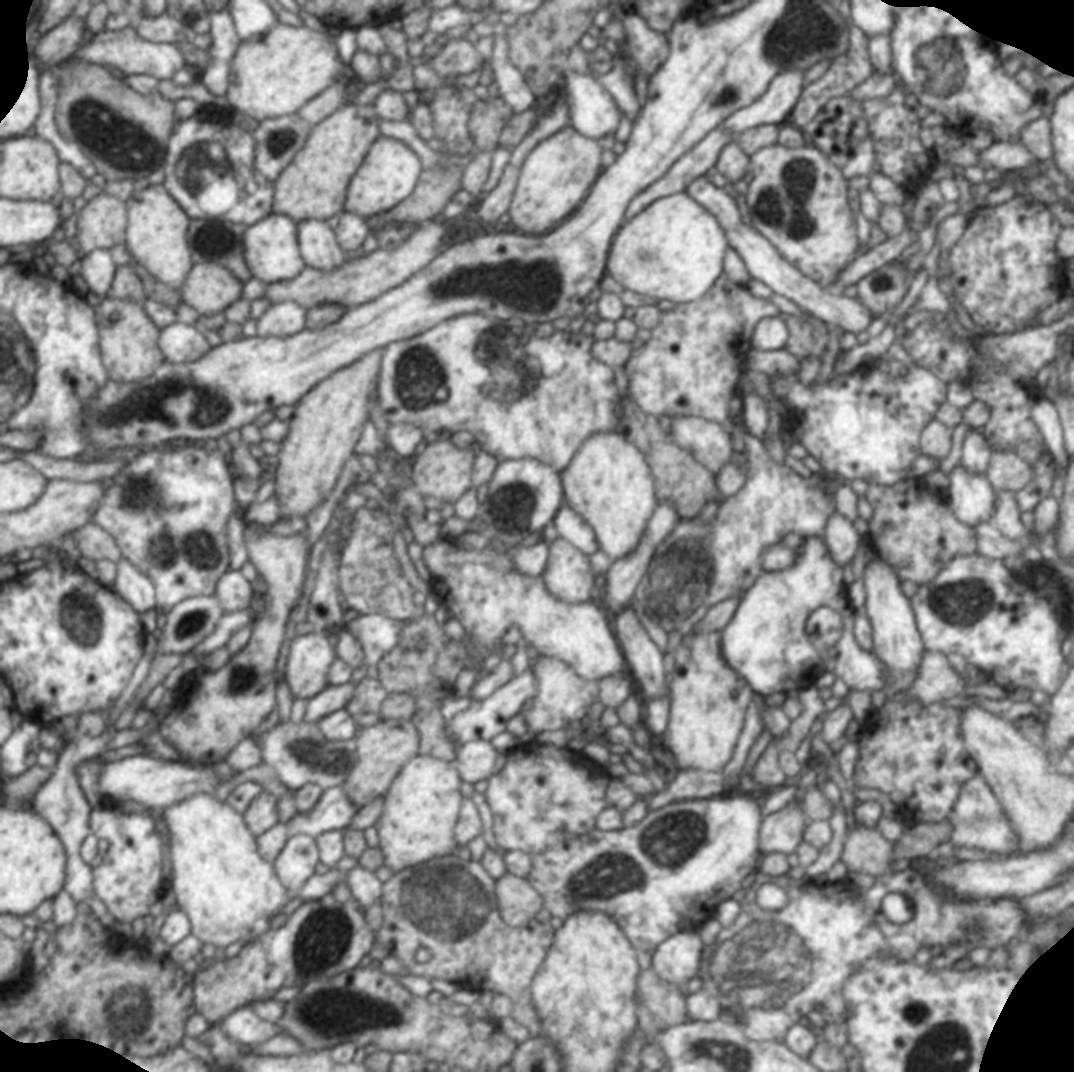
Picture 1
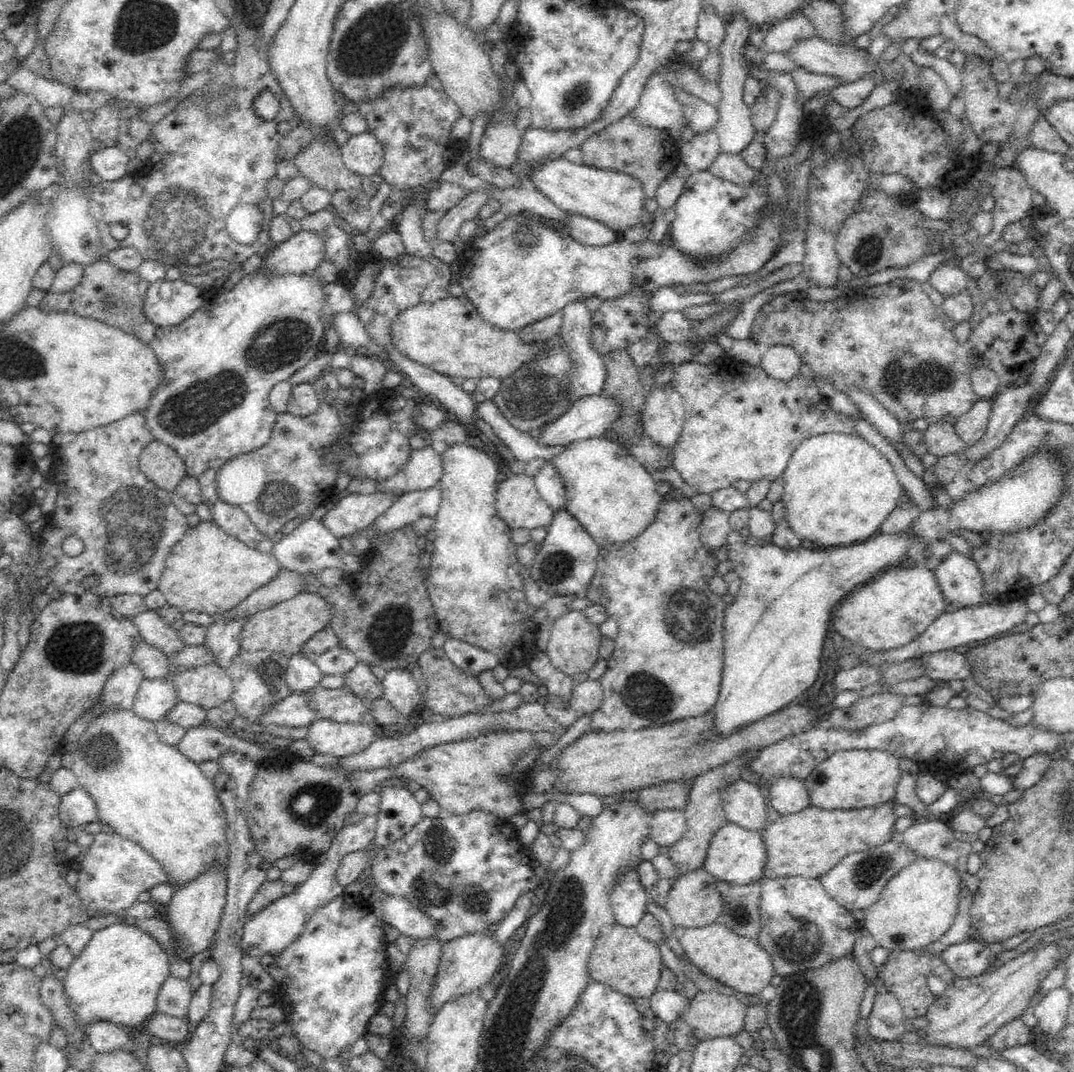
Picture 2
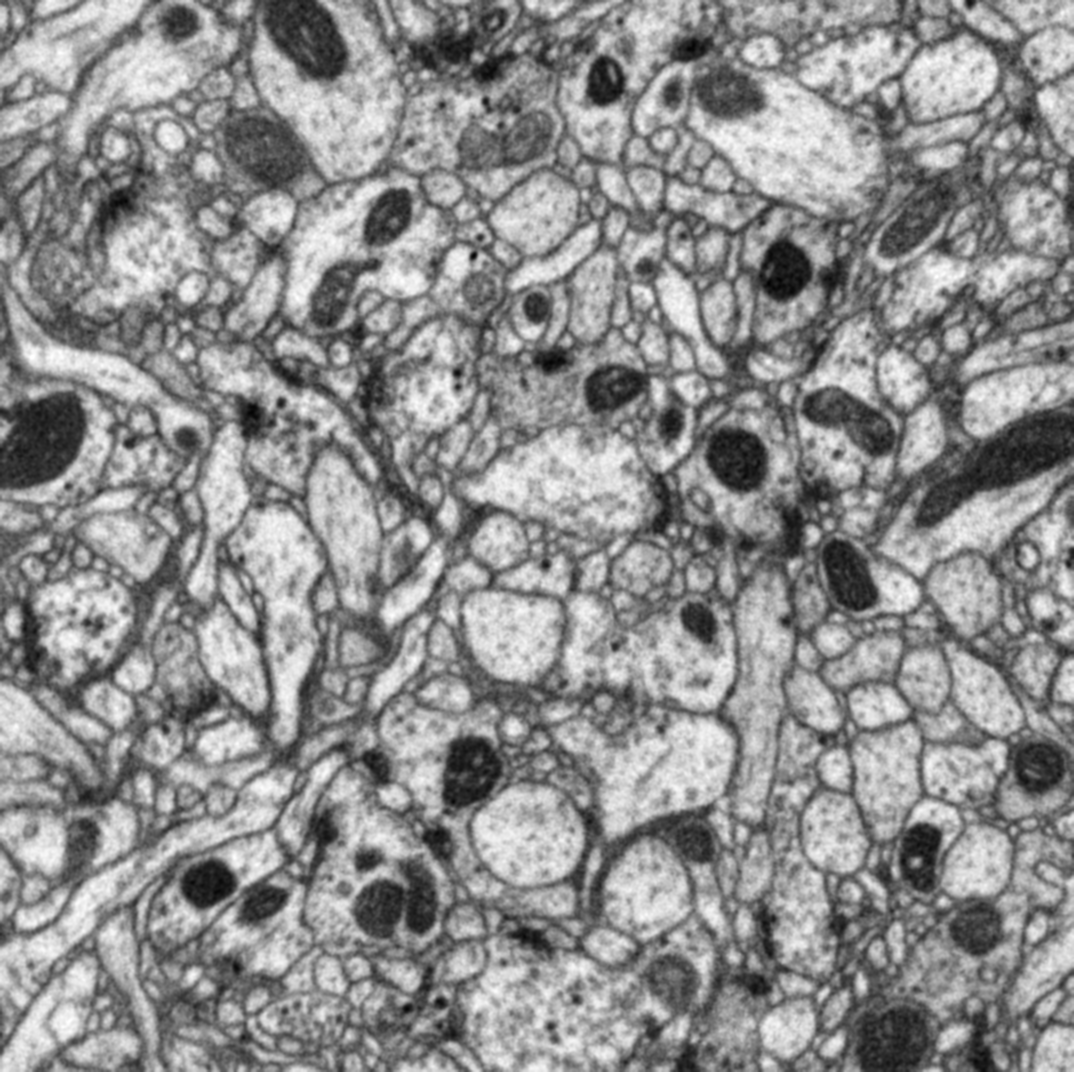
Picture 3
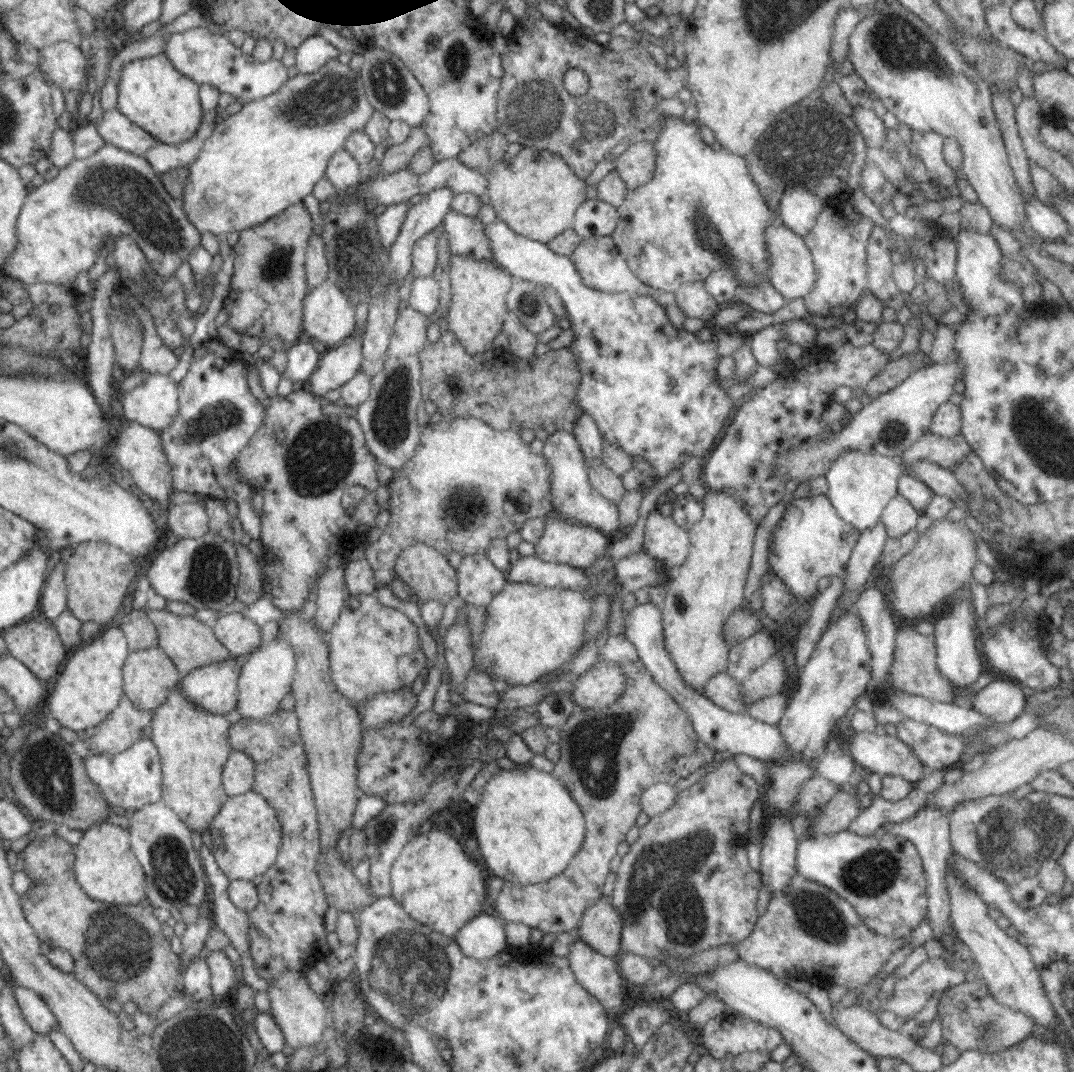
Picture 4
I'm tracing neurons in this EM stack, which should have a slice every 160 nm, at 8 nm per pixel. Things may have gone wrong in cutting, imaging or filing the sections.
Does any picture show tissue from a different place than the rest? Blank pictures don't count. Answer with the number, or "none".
none

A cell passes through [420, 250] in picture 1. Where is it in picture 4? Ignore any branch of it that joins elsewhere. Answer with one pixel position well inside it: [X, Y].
[191, 644]

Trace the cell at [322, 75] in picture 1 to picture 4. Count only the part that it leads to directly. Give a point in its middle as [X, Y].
[106, 868]

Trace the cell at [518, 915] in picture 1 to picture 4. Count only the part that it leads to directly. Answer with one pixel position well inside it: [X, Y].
[635, 167]

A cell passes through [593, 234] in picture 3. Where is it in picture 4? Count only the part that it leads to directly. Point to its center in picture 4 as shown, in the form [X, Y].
[653, 390]

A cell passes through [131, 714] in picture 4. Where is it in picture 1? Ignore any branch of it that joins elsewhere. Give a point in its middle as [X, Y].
[216, 241]

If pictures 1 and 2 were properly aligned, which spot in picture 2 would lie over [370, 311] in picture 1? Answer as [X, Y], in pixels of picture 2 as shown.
[706, 752]

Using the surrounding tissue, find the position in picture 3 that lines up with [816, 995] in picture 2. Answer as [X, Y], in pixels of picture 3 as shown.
[1036, 771]

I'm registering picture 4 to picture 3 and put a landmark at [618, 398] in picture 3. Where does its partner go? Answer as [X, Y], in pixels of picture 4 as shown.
[447, 395]

